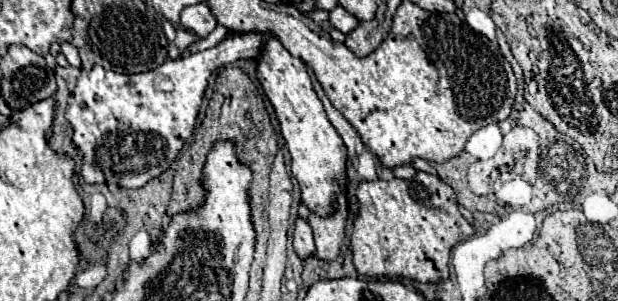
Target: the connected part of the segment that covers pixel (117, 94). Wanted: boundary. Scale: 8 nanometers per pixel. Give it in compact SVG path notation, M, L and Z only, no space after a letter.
M240 32L232 38L222 40L210 50L194 52L180 60L166 60L158 70L150 70L146 74L118 74L102 70L102 66L94 66L92 70L82 70L78 76L76 88L72 92L72 102L66 108L66 118L74 128L74 144L84 152L84 168L82 178L88 184L96 182L96 168L102 170L106 182L116 182L124 188L142 188L152 178L160 176L178 156L184 142L192 136L196 116L204 98L204 90L208 84L208 76L226 64L238 62L242 58L256 58L264 46L264 32Z

